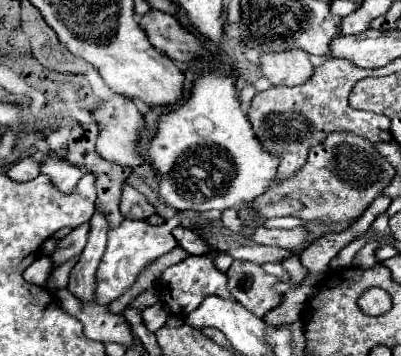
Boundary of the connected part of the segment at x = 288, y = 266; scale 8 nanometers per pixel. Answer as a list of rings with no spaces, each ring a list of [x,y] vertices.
[[[296,256],[286,258],[286,260],[282,262],[282,266],[284,266],[284,270],[290,274],[290,278],[292,278],[294,282],[300,282],[300,278],[304,278],[304,276],[306,276],[306,270],[302,268],[300,258],[296,258]]]

